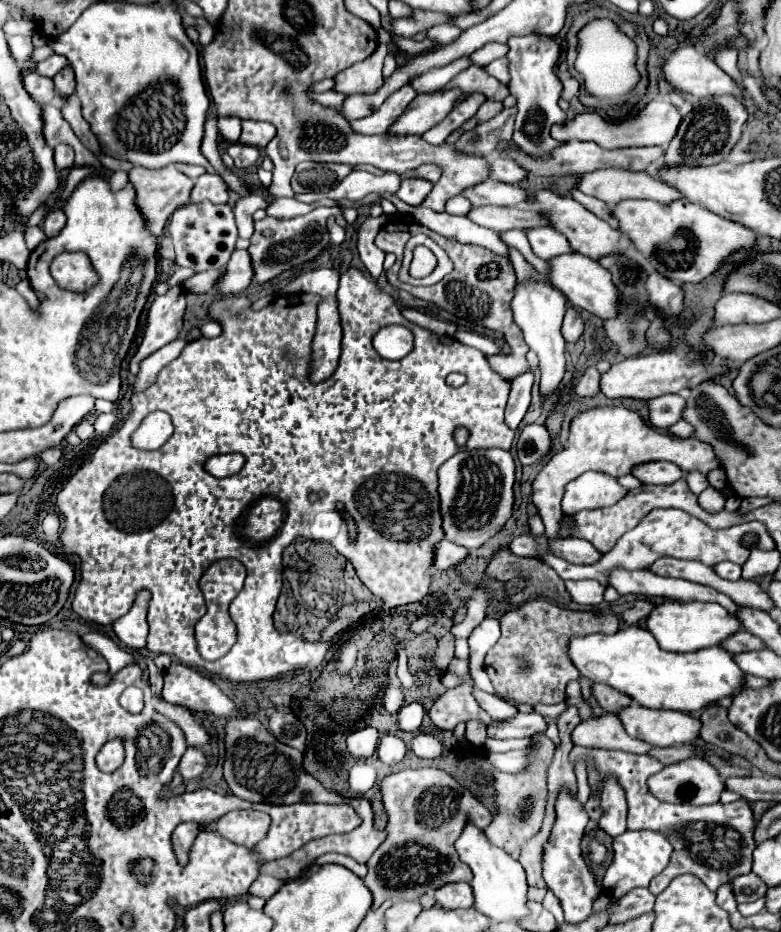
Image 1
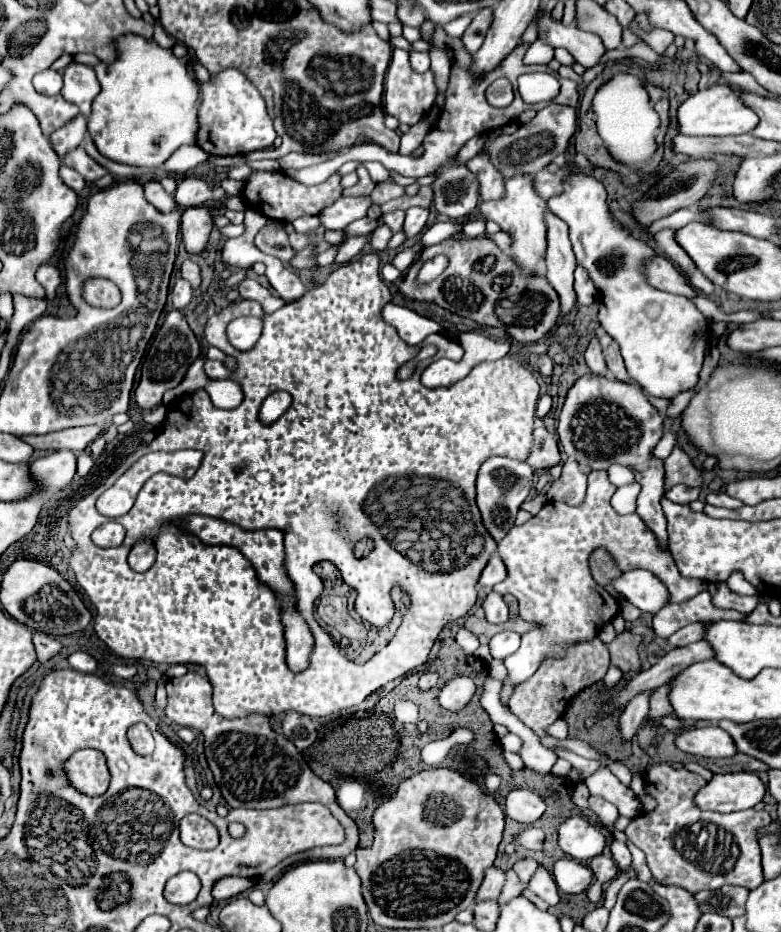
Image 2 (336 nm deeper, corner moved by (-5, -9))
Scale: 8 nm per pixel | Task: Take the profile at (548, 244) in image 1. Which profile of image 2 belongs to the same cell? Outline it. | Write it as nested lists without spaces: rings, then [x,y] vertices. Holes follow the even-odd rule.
[[[579,264],[575,268],[575,292],[577,292],[579,304],[585,304],[585,306],[593,304],[597,298],[597,288],[593,286],[593,280],[589,278],[587,270]]]

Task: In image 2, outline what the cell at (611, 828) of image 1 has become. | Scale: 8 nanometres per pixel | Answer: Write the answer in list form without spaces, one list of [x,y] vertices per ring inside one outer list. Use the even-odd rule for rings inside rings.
[[[643,692],[639,696],[635,696],[627,708],[623,710],[623,714],[619,716],[619,738],[621,740],[633,740],[643,724],[643,720],[647,718],[647,710],[649,710],[649,694],[651,692]]]

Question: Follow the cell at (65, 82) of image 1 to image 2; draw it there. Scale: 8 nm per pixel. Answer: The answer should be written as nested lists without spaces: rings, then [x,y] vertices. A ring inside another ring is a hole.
[[[77,114],[77,118],[73,118],[73,122],[67,122],[65,126],[57,128],[49,140],[55,148],[55,152],[59,156],[63,156],[65,152],[73,150],[75,146],[79,146],[83,142],[83,136],[87,132],[87,124],[85,124],[85,118],[81,114]]]

